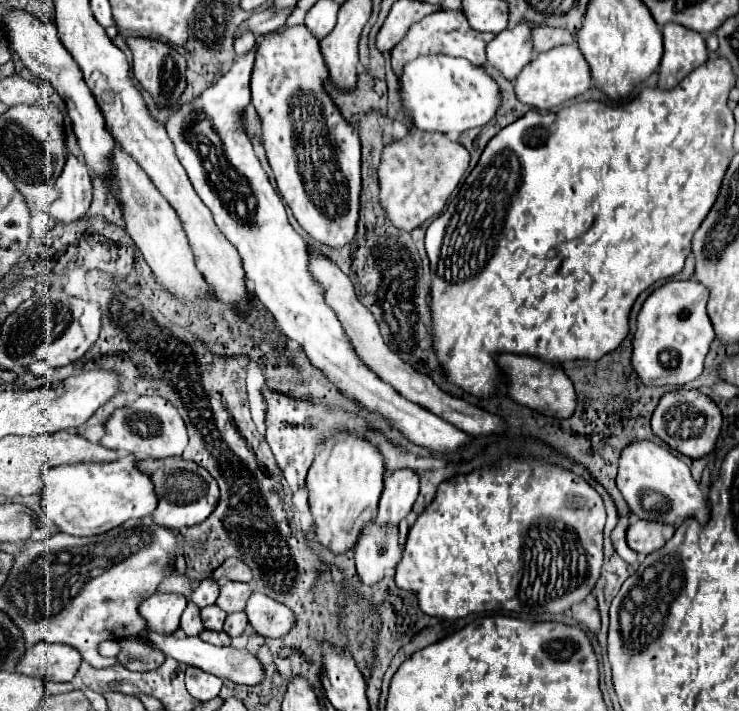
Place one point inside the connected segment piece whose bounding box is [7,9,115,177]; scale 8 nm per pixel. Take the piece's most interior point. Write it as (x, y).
(38, 45)

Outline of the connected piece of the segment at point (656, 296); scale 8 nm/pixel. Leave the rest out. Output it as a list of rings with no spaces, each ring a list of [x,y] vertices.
[[[695,279],[667,281],[647,297],[637,315],[637,333],[631,357],[633,369],[645,383],[683,385],[701,375],[705,355],[715,339],[707,315],[707,297],[707,287]]]

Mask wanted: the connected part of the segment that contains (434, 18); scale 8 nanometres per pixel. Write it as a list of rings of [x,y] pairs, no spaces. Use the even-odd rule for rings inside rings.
[[[441,9],[441,11],[435,11],[427,17],[423,17],[419,23],[415,23],[409,33],[405,35],[405,39],[401,39],[393,51],[391,51],[391,63],[393,63],[393,71],[395,75],[399,77],[399,73],[403,73],[403,65],[409,63],[411,59],[415,57],[421,57],[421,55],[437,55],[437,53],[443,53],[443,55],[453,55],[453,57],[465,57],[469,59],[473,65],[485,65],[487,63],[487,57],[485,57],[485,47],[487,43],[493,39],[495,35],[493,33],[479,33],[475,29],[469,27],[467,23],[467,17],[459,11],[459,13],[451,13],[451,9]]]

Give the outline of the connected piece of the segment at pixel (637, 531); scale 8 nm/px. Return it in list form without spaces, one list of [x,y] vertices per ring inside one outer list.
[[[633,519],[633,523],[627,529],[627,543],[637,553],[653,553],[665,541],[669,541],[675,533],[675,525],[659,525],[659,521],[639,521]]]

